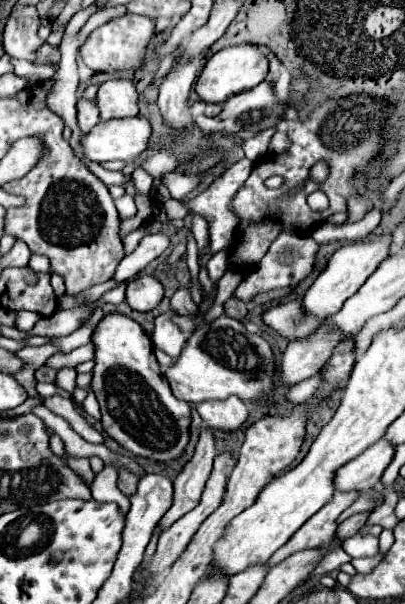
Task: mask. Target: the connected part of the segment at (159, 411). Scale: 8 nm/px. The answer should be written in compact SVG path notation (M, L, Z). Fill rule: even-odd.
M107 313L95 327L91 343L95 345L95 367L93 367L93 381L91 381L91 391L95 393L99 405L101 405L101 425L103 431L113 437L121 447L127 451L153 459L153 461L171 461L177 459L185 445L189 443L189 423L191 423L191 413L189 413L189 403L179 401L173 397L169 383L165 381L159 363L153 353L153 343L151 337L143 331L143 327L133 321L131 317L123 313Z

